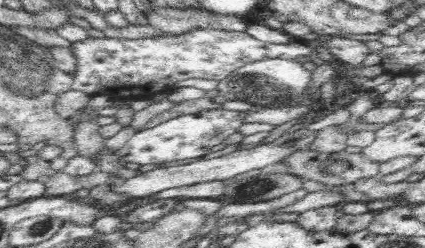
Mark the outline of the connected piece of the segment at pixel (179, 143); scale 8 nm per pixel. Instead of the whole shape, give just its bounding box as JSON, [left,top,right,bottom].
[115,108,243,164]

